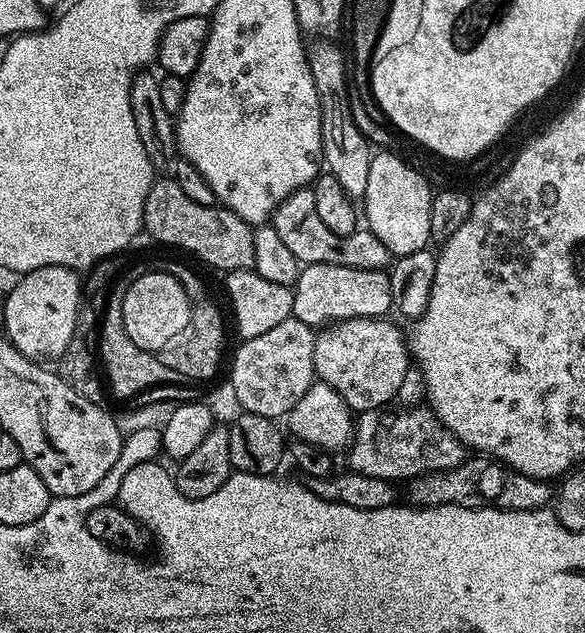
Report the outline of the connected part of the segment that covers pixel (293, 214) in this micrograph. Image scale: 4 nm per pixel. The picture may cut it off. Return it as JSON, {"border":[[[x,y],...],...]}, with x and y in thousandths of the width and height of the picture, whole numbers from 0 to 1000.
{"border":[[[526,297],[506,299],[482,324],[468,330],[463,354],[477,378],[484,378],[497,403],[504,403],[516,420],[566,415],[609,425],[658,425],[668,412],[665,392],[655,378],[648,378],[648,371],[641,371],[629,359],[612,359],[591,374],[573,371],[573,365],[566,365],[566,359],[556,357],[552,346],[545,346]]]}

